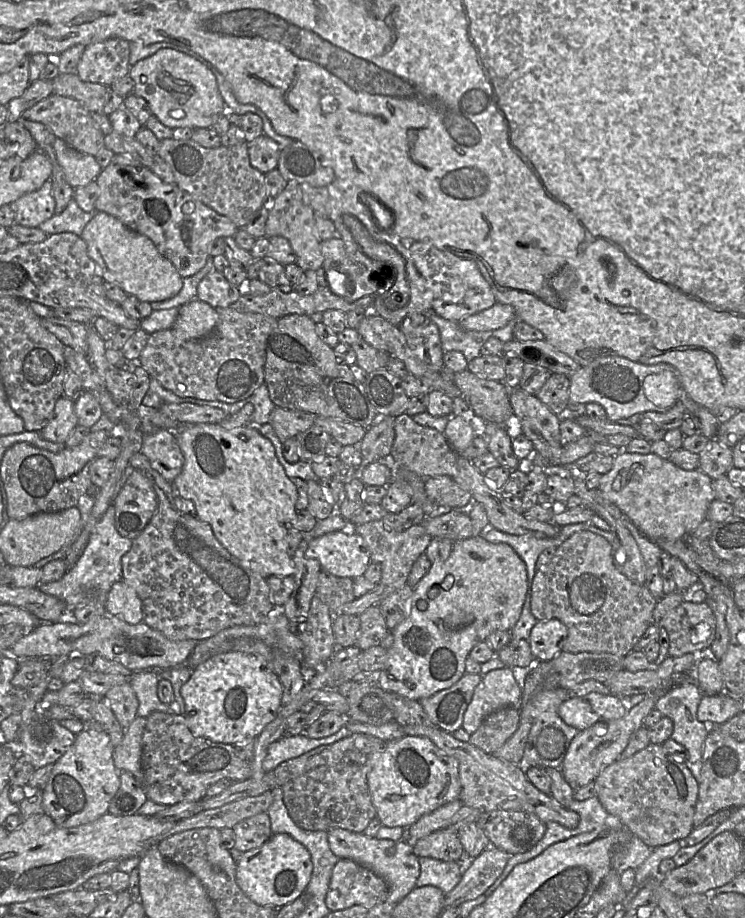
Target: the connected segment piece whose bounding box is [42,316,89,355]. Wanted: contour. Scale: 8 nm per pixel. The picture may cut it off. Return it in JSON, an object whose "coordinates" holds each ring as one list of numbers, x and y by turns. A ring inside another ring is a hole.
{"coordinates":[[56,316,42,318,42,324,65,346,72,347,78,353,87,354,89,325]]}

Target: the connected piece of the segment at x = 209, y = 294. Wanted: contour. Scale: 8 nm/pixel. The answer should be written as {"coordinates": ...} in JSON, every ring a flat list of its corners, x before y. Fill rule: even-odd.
{"coordinates":[[212,269,198,284,197,297,214,308,226,308,235,303,241,294,222,272]]}

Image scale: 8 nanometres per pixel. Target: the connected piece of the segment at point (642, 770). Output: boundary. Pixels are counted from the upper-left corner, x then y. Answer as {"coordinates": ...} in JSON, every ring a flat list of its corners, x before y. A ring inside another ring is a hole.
{"coordinates":[[649,744,629,758,619,758,608,766,595,780,596,797,605,810,616,817,623,826,650,848,686,839,693,831,693,819,699,794,699,781,685,763,677,762,662,747]]}

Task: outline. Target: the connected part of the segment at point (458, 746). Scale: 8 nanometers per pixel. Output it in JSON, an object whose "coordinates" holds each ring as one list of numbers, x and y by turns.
{"coordinates":[[405,725,407,736,429,738,445,754,452,756,459,763,461,784,460,800,463,805,486,812,497,810,525,811,537,815,544,822,557,822,573,829,579,824,580,816,561,806,551,795,537,789,526,777,525,765,504,761,494,754,487,754,470,742,462,742,452,734,436,726]]}

